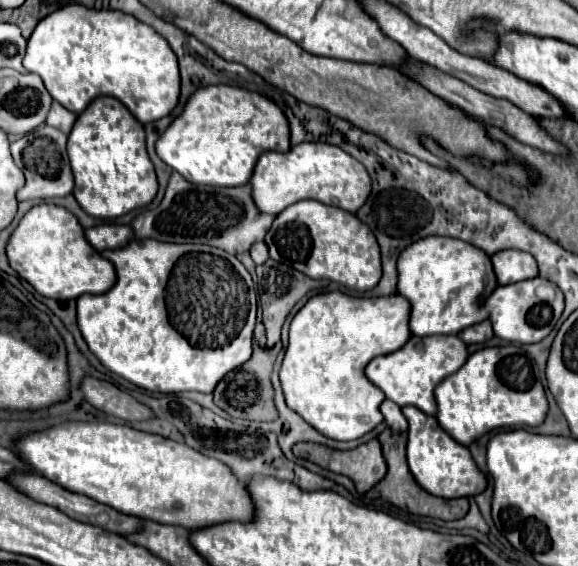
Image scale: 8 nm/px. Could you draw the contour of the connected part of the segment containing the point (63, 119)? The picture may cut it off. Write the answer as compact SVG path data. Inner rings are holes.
M53 101L51 111L49 111L49 115L47 115L47 125L57 127L57 129L61 129L65 135L69 135L69 131L71 131L71 127L73 127L75 119L77 119L75 113L67 111L67 109L61 107L57 101Z

